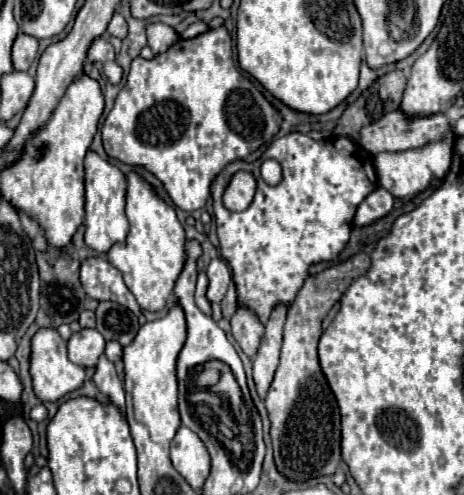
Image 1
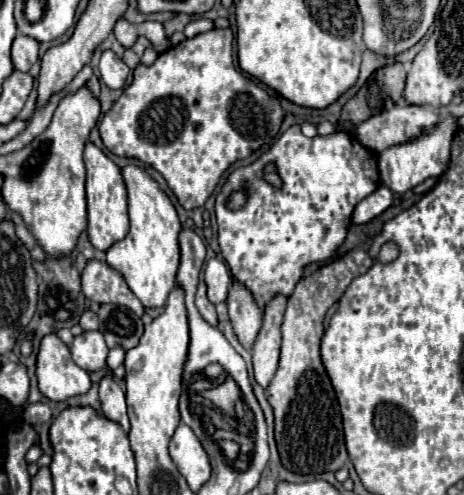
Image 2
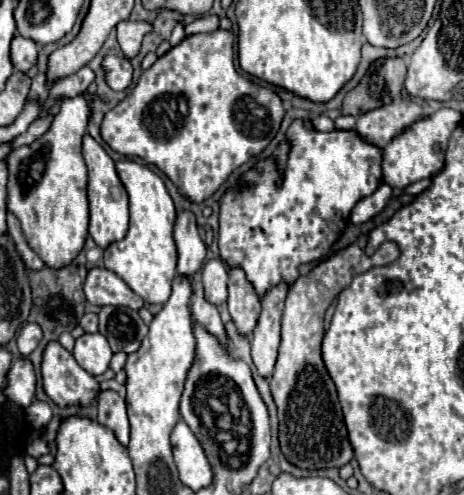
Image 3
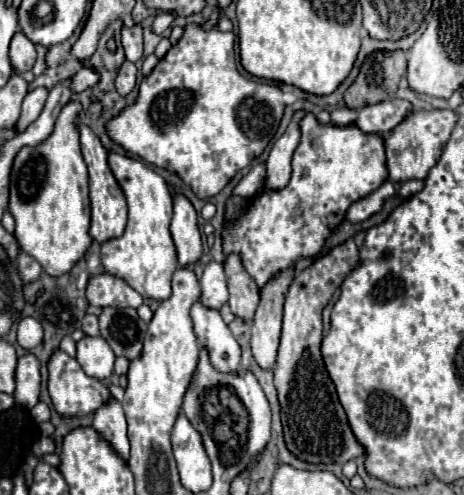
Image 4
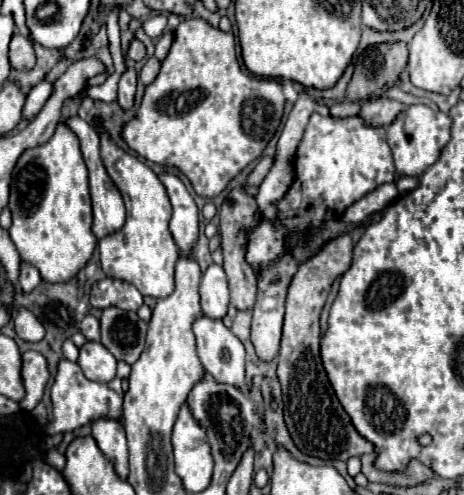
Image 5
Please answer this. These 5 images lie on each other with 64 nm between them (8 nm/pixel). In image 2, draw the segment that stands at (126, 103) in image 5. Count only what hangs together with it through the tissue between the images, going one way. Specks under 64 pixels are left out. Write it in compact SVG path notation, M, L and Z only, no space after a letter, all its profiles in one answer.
M106 50L100 58L100 74L102 74L102 82L108 86L108 88L124 88L126 84L126 78L130 74L130 68L124 64L122 58L118 58L112 50Z

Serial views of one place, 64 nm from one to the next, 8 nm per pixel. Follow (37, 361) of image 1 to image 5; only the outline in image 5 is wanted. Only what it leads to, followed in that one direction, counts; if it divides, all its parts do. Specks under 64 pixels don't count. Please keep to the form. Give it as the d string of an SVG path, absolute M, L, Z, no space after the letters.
M62 360L58 364L58 374L56 374L56 380L54 380L54 386L52 386L52 412L54 419L45 427L48 435L52 436L60 432L62 434L64 432L74 432L74 430L86 426L88 422L94 422L94 420L100 420L100 418L122 418L122 396L116 394L114 390L110 390L106 384L88 380L80 372L80 366L78 364L68 362L68 360Z

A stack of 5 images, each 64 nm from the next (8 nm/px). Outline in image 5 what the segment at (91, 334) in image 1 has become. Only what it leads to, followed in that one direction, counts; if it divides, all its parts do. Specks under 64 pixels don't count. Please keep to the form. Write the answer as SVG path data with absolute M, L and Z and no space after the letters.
M86 342L80 348L78 366L82 368L84 376L94 382L106 384L116 378L116 358L100 342Z

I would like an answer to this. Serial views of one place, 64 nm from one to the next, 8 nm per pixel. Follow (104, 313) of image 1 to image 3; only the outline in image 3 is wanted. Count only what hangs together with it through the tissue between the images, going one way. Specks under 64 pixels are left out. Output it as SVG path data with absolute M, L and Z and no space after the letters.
M104 306L98 316L100 334L108 340L112 352L134 354L140 348L142 338L148 334L148 326L132 308Z

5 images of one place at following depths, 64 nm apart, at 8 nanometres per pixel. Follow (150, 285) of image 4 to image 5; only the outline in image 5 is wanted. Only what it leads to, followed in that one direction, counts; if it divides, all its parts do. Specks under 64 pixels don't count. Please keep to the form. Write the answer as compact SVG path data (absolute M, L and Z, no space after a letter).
M98 126L98 134L100 134L102 162L112 182L120 190L128 212L126 224L118 232L104 236L98 242L102 270L108 278L118 278L134 284L144 296L154 296L154 298L170 296L174 290L174 264L180 256L180 250L168 230L168 222L172 214L172 206L168 204L168 194L164 192L160 180L156 180L156 174L144 162L136 160L134 156L118 148L112 142L110 134L100 126Z

